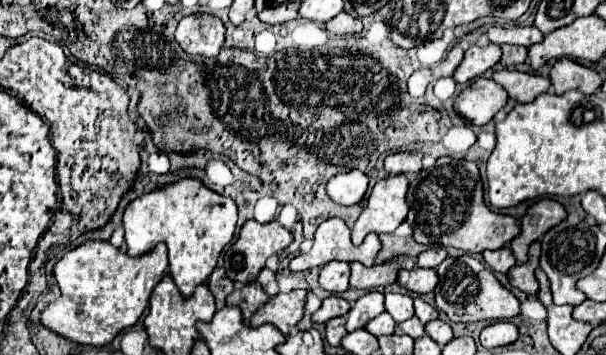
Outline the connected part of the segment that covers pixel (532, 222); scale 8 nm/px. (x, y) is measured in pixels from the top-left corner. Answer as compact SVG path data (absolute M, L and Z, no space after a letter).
M552 198L536 200L520 218L520 234L510 242L514 258L518 262L526 262L528 246L534 240L540 240L546 230L550 230L554 224L562 222L564 218L566 218L566 210L560 202Z

